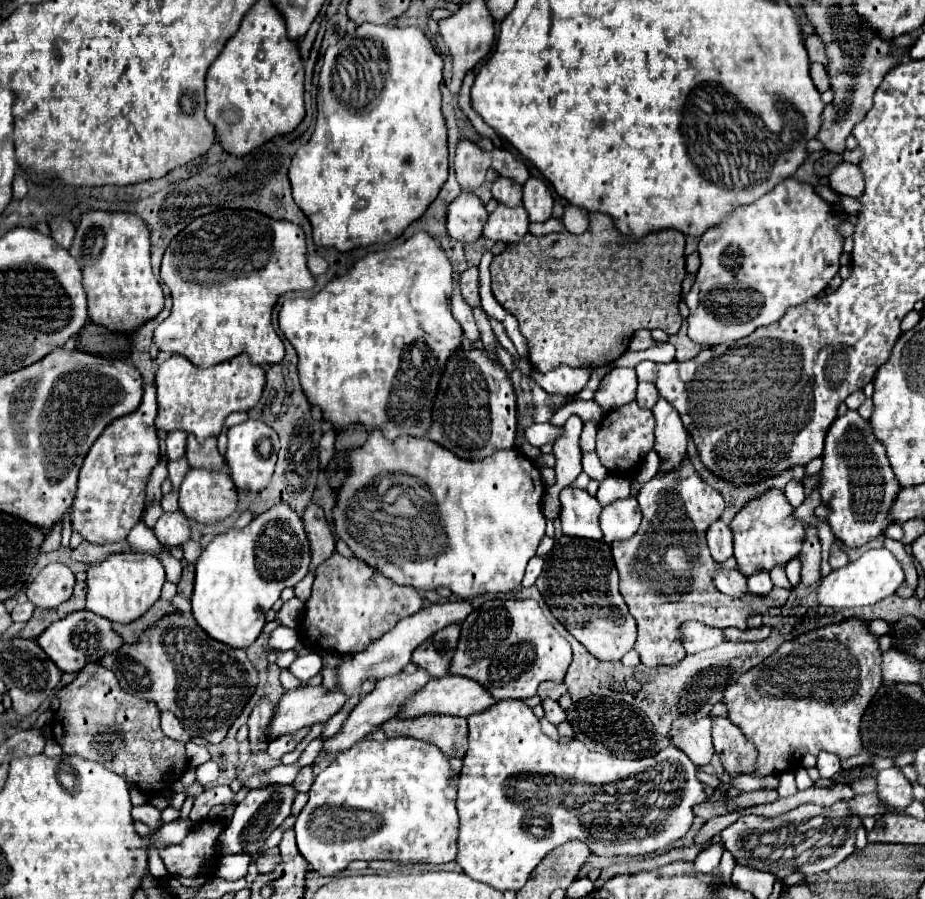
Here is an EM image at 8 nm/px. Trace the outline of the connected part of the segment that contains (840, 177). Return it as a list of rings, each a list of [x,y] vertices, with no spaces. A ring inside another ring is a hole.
[[[843,162],[839,164],[831,176],[831,188],[839,194],[845,194],[845,196],[853,196],[853,198],[859,198],[863,192],[865,192],[865,178],[863,178],[863,172],[859,170],[859,166],[851,164],[851,162]]]

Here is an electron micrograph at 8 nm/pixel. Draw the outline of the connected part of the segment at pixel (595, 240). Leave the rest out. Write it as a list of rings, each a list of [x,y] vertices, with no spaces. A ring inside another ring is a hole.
[[[591,214],[589,216],[589,228],[587,232],[575,236],[575,234],[569,234],[569,232],[553,232],[553,234],[547,234],[543,238],[535,238],[531,234],[523,236],[521,242],[515,242],[515,244],[509,244],[499,256],[493,258],[491,262],[491,290],[493,290],[493,296],[495,300],[509,312],[517,318],[517,324],[519,324],[519,330],[521,334],[525,336],[527,340],[527,346],[529,346],[529,362],[539,370],[539,372],[551,372],[559,366],[591,366],[591,368],[597,368],[597,366],[605,366],[605,364],[611,364],[615,362],[621,354],[627,352],[627,346],[631,342],[631,336],[635,330],[641,330],[641,328],[647,328],[647,330],[655,330],[655,328],[661,328],[665,330],[669,336],[677,334],[679,328],[681,328],[681,314],[679,314],[679,300],[681,300],[681,282],[685,278],[685,236],[677,230],[661,230],[661,232],[655,232],[655,234],[649,234],[645,236],[643,240],[637,240],[637,242],[625,242],[617,228],[613,226],[613,220],[607,216],[607,214]],[[547,258],[553,258],[553,264],[543,264]]]

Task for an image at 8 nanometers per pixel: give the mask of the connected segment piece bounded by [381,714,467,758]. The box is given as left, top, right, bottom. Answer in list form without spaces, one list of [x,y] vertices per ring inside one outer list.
[[[425,714],[413,720],[391,718],[381,728],[387,738],[419,738],[439,746],[441,752],[453,758],[461,758],[467,754],[467,720],[459,716]]]

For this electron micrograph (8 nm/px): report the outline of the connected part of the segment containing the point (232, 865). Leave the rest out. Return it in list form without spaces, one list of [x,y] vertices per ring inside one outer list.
[[[241,852],[241,854],[227,854],[219,860],[217,876],[223,880],[239,880],[247,874],[247,868],[251,864],[251,856]]]

